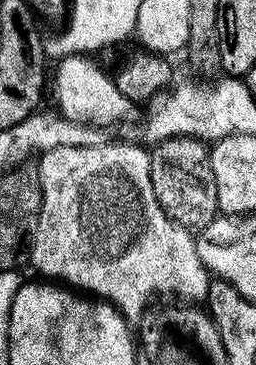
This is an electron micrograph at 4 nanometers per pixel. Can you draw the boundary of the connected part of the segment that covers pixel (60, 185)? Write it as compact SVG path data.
M111 140L102 146L66 146L46 151L37 162L39 183L41 184L41 212L29 247L29 262L35 265L35 270L39 273L36 275L47 280L54 280L56 283L74 288L76 291L86 292L100 300L106 300L112 306L116 306L119 313L128 320L142 319L148 309L147 301L150 300L151 294L159 294L162 290L168 290L171 294L180 294L183 297L180 299L190 300L195 304L202 303L207 297L209 281L208 270L203 266L197 252L196 235L192 231L186 230L181 224L174 222L165 212L165 208L161 208L161 204L157 200L157 192L153 192L151 155L146 149L142 150L142 148L144 149L142 145L139 146L130 146L127 142Z

